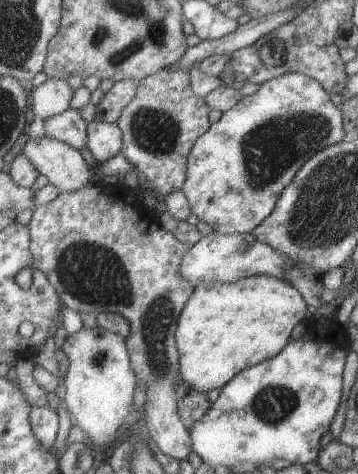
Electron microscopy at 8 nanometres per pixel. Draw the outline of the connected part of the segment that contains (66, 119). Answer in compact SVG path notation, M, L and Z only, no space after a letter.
M67 108L64 112L43 120L45 136L59 140L71 148L86 146L86 124L79 110Z

